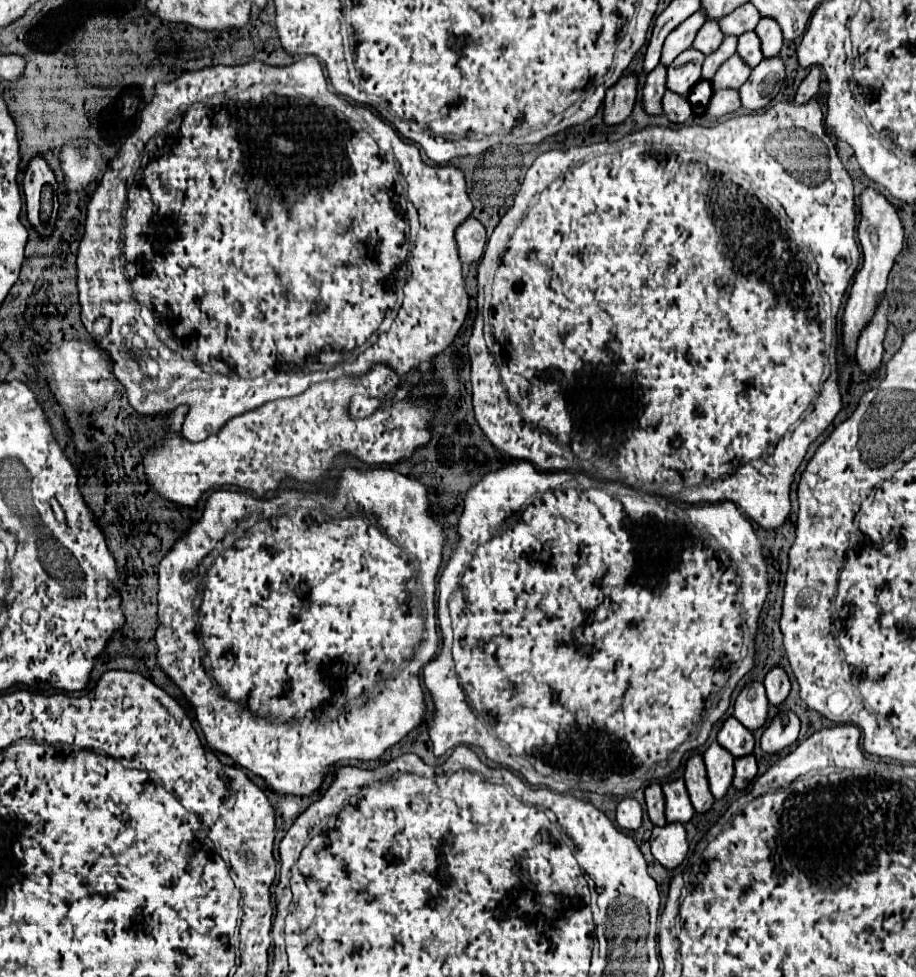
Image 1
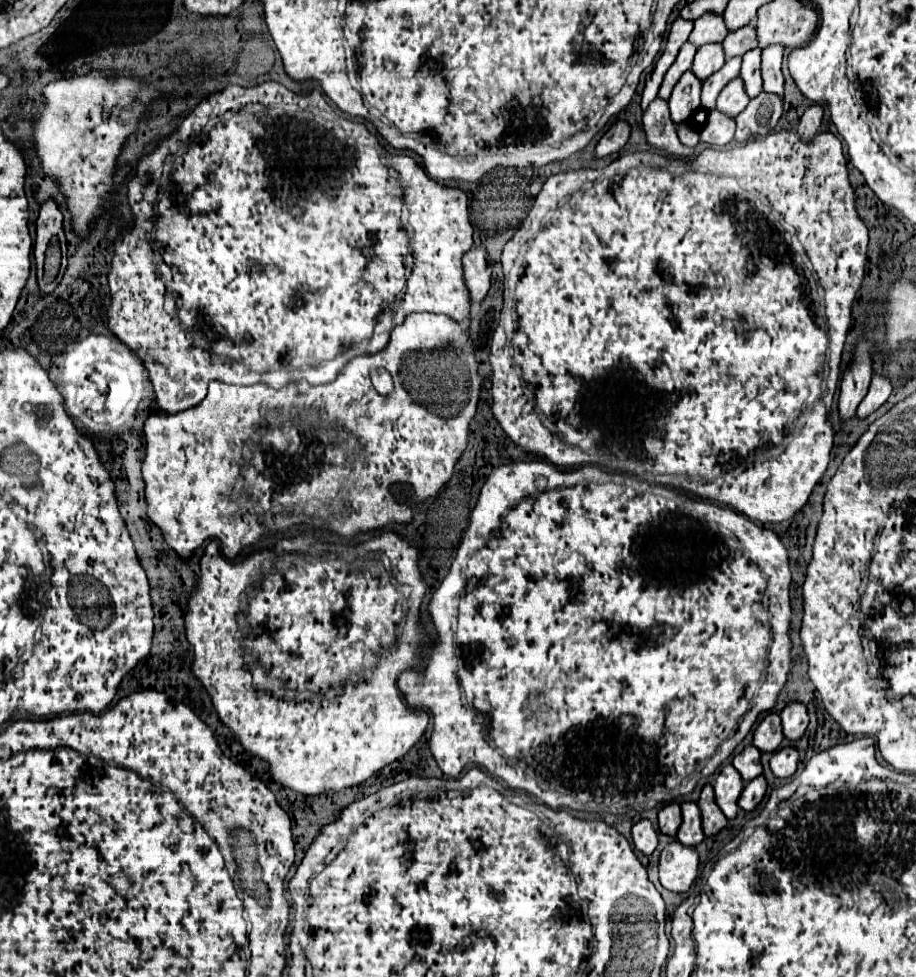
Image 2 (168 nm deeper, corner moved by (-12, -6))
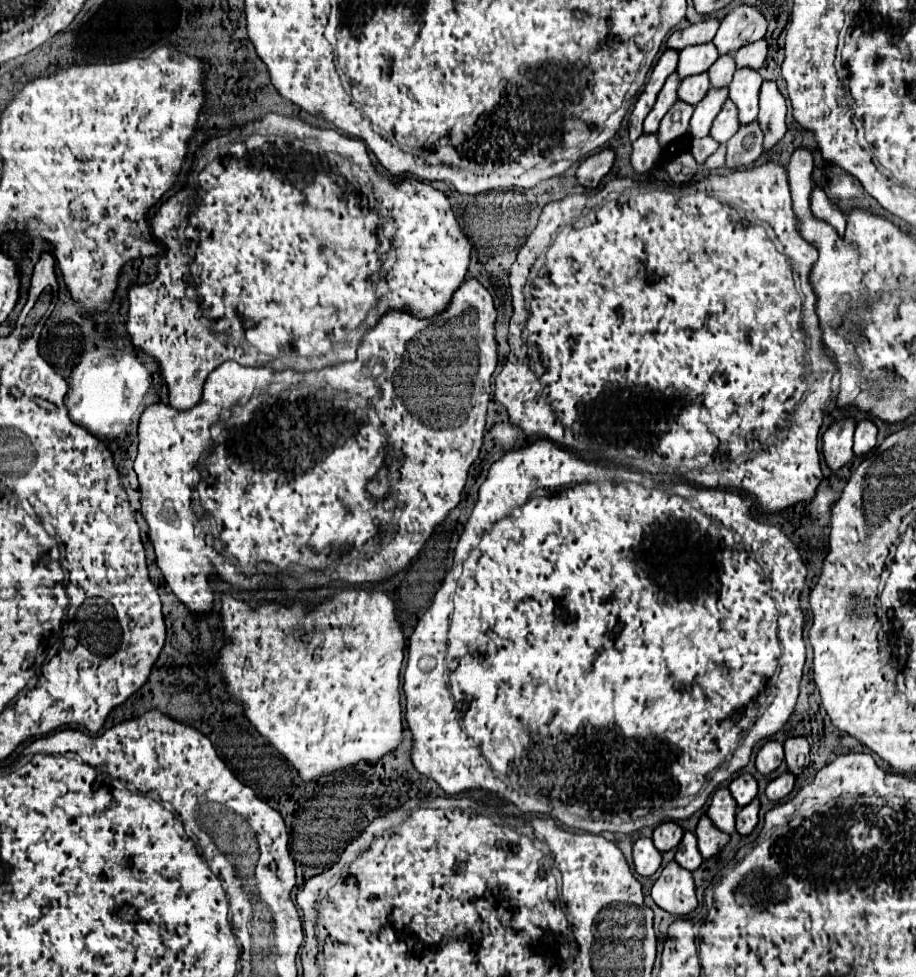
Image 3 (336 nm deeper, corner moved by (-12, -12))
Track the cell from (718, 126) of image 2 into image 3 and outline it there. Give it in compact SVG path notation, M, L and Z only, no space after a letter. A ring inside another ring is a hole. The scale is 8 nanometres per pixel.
M708 134L708 136L704 136L704 138L698 138L698 140L694 140L692 142L692 156L696 158L696 162L698 164L702 164L710 154L714 154L716 150L720 148L720 144Z

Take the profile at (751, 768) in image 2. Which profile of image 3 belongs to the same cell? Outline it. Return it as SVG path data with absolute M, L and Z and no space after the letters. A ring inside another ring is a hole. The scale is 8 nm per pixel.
M740 774L730 782L730 792L732 792L734 800L738 802L738 806L746 806L756 798L758 784L752 774Z

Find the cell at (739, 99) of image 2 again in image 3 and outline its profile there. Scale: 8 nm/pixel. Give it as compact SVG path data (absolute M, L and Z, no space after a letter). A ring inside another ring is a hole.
M728 98L728 100L724 102L720 114L716 116L710 134L712 134L712 138L716 138L718 142L724 144L724 142L728 142L728 140L734 136L734 132L736 132L738 128L740 128L740 126L738 126L738 110L734 108L734 102Z

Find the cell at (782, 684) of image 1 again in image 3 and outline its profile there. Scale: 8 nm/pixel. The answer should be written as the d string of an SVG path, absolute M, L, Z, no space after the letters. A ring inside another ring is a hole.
M792 736L784 742L784 754L786 754L786 764L788 764L788 770L798 776L802 772L804 766L808 766L810 762L810 744L806 738L802 736Z

